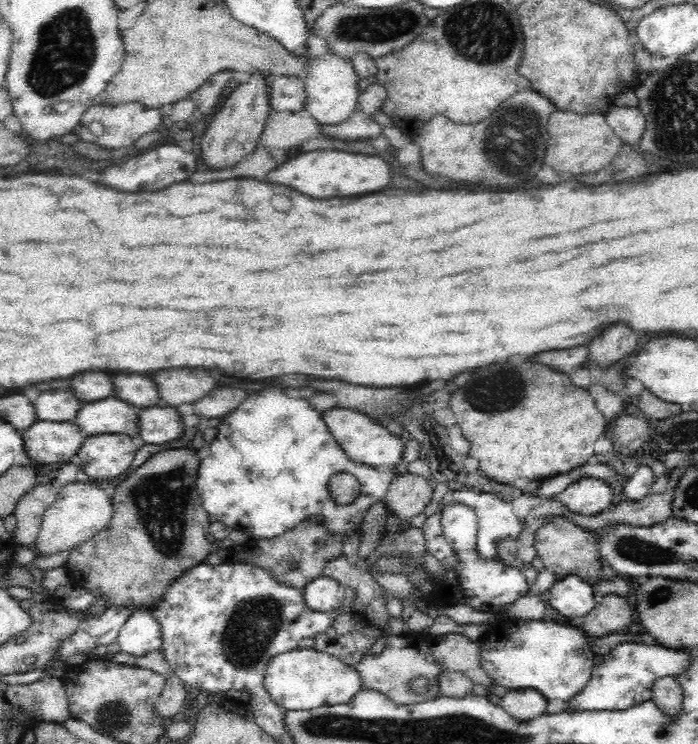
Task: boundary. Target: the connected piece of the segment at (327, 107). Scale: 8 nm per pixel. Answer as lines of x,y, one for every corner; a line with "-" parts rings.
331,51
324,55
309,56
306,64
305,91
306,112
310,113
320,125
337,125
344,122
356,108
357,102
364,96
358,90
359,75
347,58
340,58

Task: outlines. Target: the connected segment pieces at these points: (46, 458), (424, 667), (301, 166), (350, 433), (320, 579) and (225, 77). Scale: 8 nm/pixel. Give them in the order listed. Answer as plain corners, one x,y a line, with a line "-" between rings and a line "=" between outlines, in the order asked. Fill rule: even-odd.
37,420
21,433
26,454
34,464
69,462
87,437
87,434
74,422
38,422
=
415,632
415,635
410,636
410,638
408,636
390,635
387,639
387,645
380,654
375,656
368,653
364,654
360,662
353,666
360,674
363,689
380,692
389,701
398,705
410,705
438,698
438,674
443,670
427,649
432,642
432,638
434,638
434,635
423,632
-
420,677
428,680
428,690
424,694
417,694
409,688
409,683
=
318,149
301,152
284,162
280,168
272,170
268,176
268,182
276,182
282,186
292,186
294,190
300,190
302,194
308,194
312,198
328,198
328,196
354,196
354,194
368,194
384,188
390,182
390,166
377,156
362,156
358,153
348,153
336,149
=
340,408
340,410
326,410
322,416
336,442
343,447
344,455
352,462
363,463
376,469
382,465
394,468
402,462
404,446
400,437
382,428
383,424
376,422
374,418
368,418
362,411
=
321,574
306,584
303,597
312,610
331,614
344,604
344,588
343,580
=
225,70
216,74
212,74
204,84
200,85
189,98
195,102
195,116
201,117
212,112
212,109
222,96
222,90
226,90
231,85
232,71

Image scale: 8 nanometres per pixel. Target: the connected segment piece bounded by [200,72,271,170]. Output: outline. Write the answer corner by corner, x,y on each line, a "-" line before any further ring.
256,72
248,84
240,84
234,92
230,92
230,98
224,102
222,110
208,124
200,142
204,164
211,170
224,170
236,166
244,156
252,154
260,146
259,140
270,111
269,86

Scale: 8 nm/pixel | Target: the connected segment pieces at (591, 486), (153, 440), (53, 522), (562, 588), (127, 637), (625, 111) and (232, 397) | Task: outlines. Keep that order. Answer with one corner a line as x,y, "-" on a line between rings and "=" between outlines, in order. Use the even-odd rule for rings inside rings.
580,478
570,484
556,498
570,512
582,516
596,516
611,506
613,491
602,478
=
146,408
139,412
139,434
145,444
166,444
180,438
183,433
183,417
176,408
=
91,482
68,483
59,489
56,500
45,510
41,527
34,542
38,556
52,556
88,542
106,528
113,515
111,497
=
568,575
556,580
550,588
550,606
578,623
596,605
592,585
577,576
=
140,607
140,610
128,616
116,641
120,645
120,650
130,656
147,656
149,652
160,650
163,640
154,610
=
612,106
605,114
608,126
626,144
638,144
644,132
644,114
638,107
=
216,388
208,396
204,396
202,400
196,402
196,412
194,414
201,417
202,420
220,419
225,414
230,414
232,410
236,410
236,406
240,406
240,402
244,402
244,398
248,398
248,394
244,390

